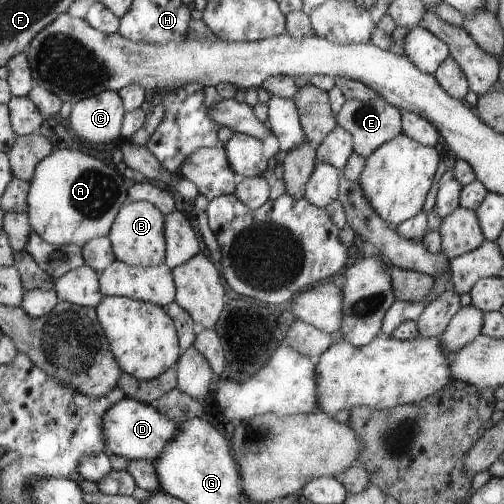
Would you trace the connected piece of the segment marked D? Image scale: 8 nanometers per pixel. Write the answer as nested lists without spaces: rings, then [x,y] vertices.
[[[127,396],[104,413],[101,426],[105,436],[104,451],[108,456],[116,454],[116,456],[125,456],[128,460],[142,459],[152,462],[157,460],[166,448],[167,442],[170,442],[179,432],[176,421],[164,416],[152,405],[138,402]]]

